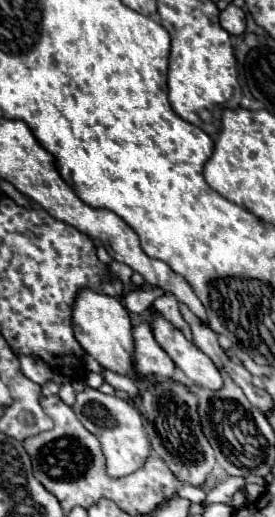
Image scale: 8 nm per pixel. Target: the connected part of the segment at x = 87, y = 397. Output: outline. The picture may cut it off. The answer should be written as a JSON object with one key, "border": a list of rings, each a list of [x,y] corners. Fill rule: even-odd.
{"border":[[[86,389],[76,395],[74,413],[84,423],[84,427],[98,437],[104,457],[106,457],[106,469],[110,477],[126,477],[134,473],[136,469],[144,467],[144,461],[150,457],[152,449],[148,445],[148,437],[144,433],[142,415],[134,405],[130,405],[124,399],[118,399],[114,395],[104,395],[96,389]]]}

